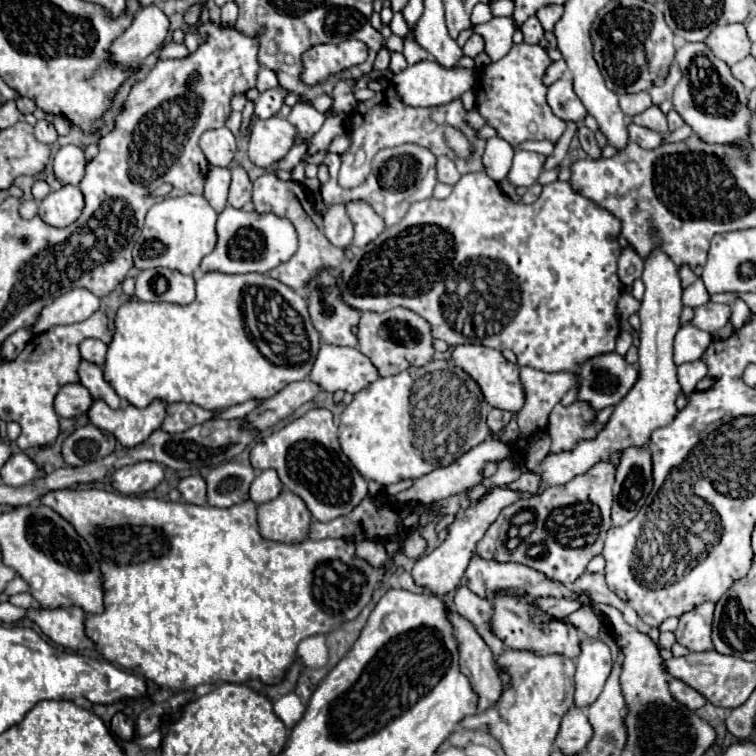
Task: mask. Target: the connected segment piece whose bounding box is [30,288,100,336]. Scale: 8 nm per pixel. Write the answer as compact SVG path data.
M74 288L66 292L64 296L58 296L44 312L40 312L36 324L30 326L30 332L34 336L46 332L48 328L62 326L62 324L74 324L90 318L100 308L98 296L88 292L86 288Z

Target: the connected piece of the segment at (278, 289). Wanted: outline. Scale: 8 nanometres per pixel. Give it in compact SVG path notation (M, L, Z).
M206 272L196 280L196 298L190 304L124 302L114 318L104 378L116 394L136 408L160 398L166 404L192 402L206 410L224 410L252 398L272 398L284 386L304 380L316 360L320 338L310 322L306 300L286 284L266 274Z

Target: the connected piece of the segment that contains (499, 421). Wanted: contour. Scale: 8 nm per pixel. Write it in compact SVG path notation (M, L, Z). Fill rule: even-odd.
M492 408L490 414L488 414L488 426L490 430L494 430L494 434L500 432L500 428L504 428L508 422L510 422L512 414L510 412L504 412L504 410L498 410L498 408Z

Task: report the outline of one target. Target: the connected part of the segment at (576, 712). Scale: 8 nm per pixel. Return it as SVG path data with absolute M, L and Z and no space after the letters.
M572 706L562 718L560 732L556 736L556 746L566 754L578 754L588 740L592 738L592 724L588 724L588 716L584 716L582 708Z

